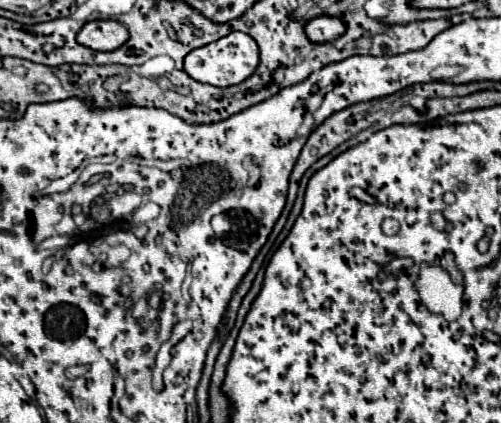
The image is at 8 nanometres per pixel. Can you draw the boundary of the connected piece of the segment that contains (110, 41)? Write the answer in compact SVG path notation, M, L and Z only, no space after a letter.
M90 21L86 23L80 33L76 35L76 41L88 49L94 51L114 51L122 47L128 39L128 31L118 21Z

